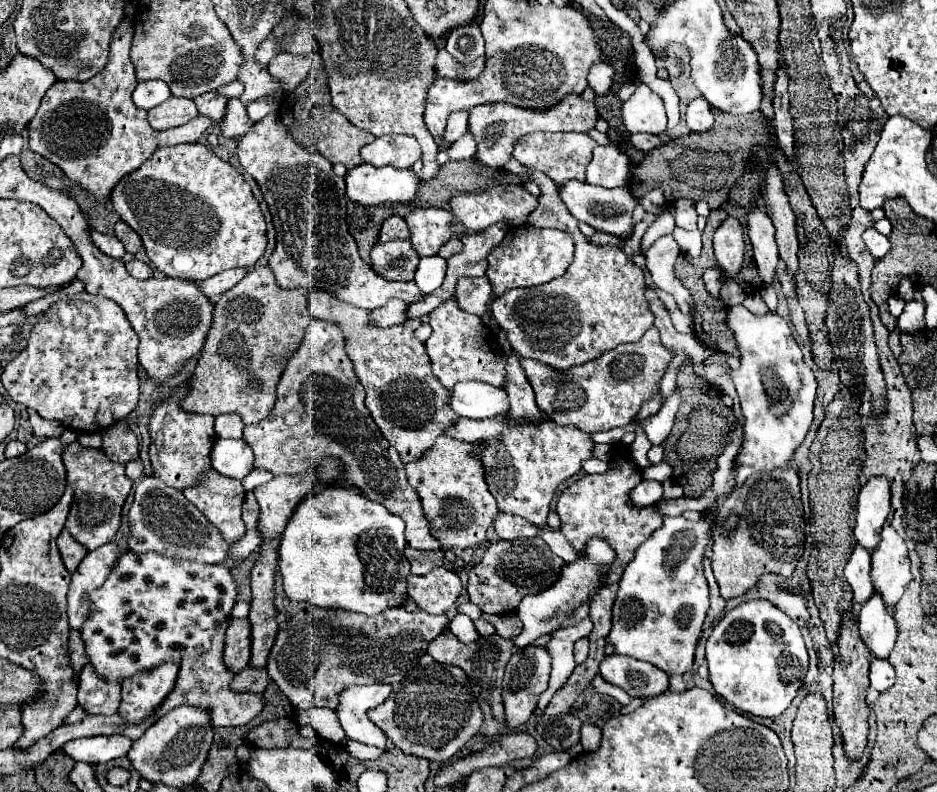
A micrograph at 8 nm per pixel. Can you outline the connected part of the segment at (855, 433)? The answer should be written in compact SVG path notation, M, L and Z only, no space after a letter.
M846 388L846 392L838 392L836 398L826 408L826 418L810 446L810 464L812 470L808 474L808 490L810 490L810 520L814 526L812 532L812 554L808 560L808 578L812 584L814 602L820 610L820 618L824 620L824 628L828 640L834 644L838 638L838 630L842 624L842 614L850 610L852 594L850 584L844 578L844 564L850 554L846 552L846 526L852 520L852 504L856 504L856 492L862 482L862 458L866 460L866 434L864 424L860 422L860 406L862 396L858 390Z

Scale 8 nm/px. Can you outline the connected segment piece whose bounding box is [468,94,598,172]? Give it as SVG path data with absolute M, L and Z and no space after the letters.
M566 94L566 98L552 108L544 110L530 110L530 108L520 108L512 104L482 104L470 108L470 120L468 120L468 130L472 132L476 140L476 154L472 160L478 166L490 168L494 172L506 172L506 164L512 160L514 146L518 144L518 138L534 132L584 132L588 134L598 120L598 112L594 106L594 100L586 100L584 96L578 94Z

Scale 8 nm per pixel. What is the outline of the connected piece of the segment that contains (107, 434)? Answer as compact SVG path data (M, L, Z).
M116 422L102 432L102 452L112 462L126 464L138 458L138 438L126 422Z

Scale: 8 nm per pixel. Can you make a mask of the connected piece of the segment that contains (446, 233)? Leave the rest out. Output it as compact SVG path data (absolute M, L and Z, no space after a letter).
M416 208L406 216L406 222L412 234L410 242L420 258L436 256L444 242L454 236L461 240L468 234L463 226L454 222L452 214L442 208Z

